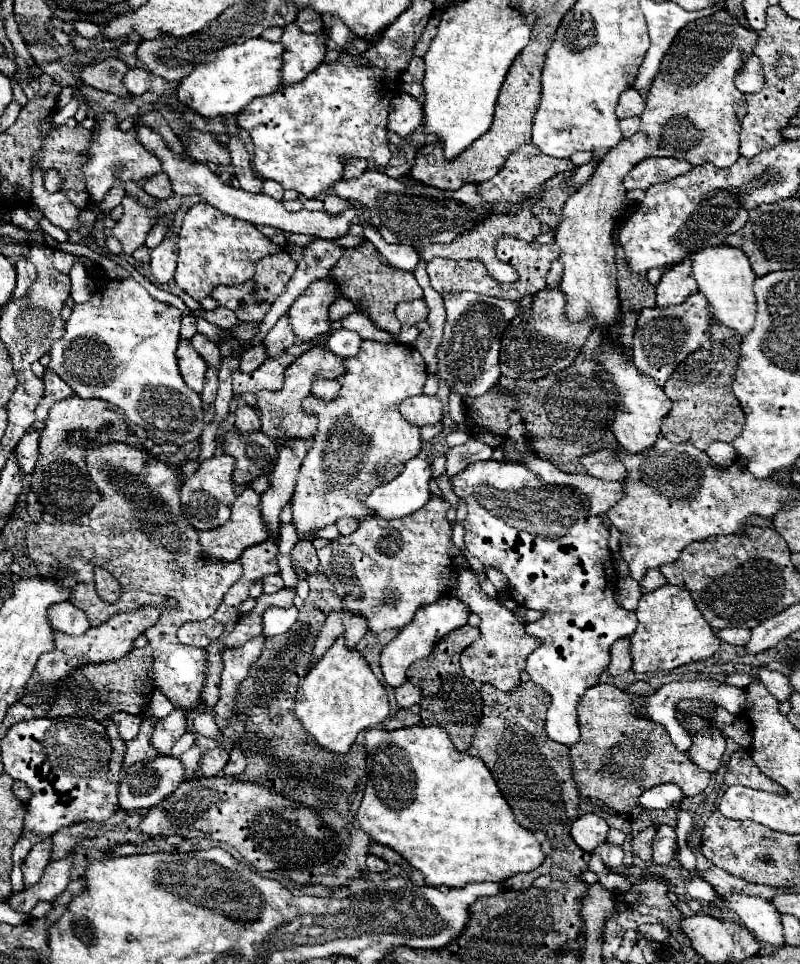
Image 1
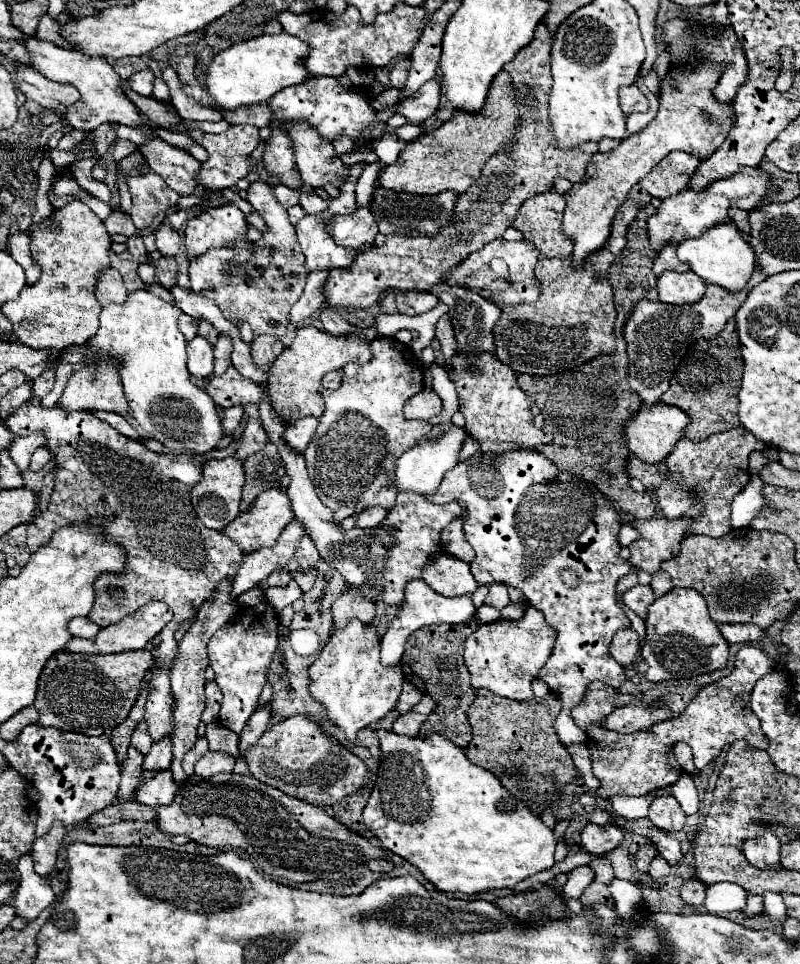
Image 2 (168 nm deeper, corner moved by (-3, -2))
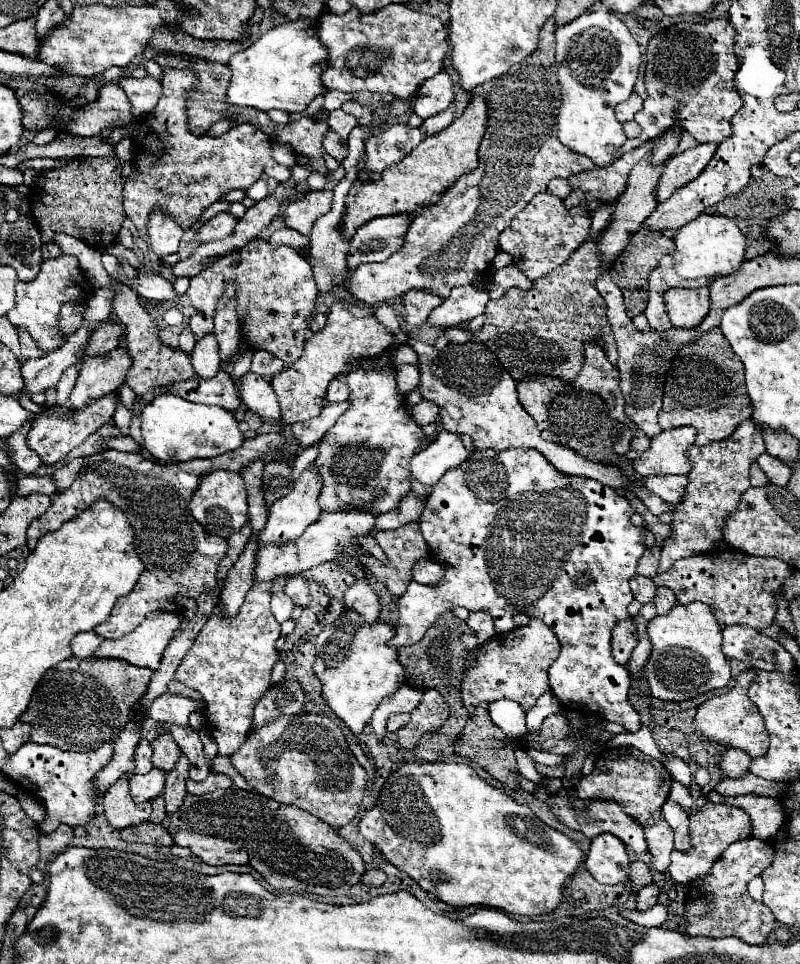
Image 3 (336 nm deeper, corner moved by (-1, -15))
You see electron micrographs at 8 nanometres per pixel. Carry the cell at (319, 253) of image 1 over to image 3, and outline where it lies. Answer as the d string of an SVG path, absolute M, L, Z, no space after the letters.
M391 123L391 127L387 127L385 131L369 135L365 143L367 163L359 173L359 179L367 181L369 171L383 171L385 167L399 163L425 137L427 135L419 127L409 127L407 123Z

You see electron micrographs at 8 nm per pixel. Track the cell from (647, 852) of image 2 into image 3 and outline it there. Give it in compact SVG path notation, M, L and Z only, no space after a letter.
M641 861L631 863L629 881L631 881L631 889L633 889L633 891L643 889L645 885L649 885L649 883L653 881L653 879L651 879L651 869L649 869L645 863L641 863Z

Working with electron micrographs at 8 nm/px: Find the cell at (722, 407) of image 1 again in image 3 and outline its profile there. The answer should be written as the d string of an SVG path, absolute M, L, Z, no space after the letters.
M709 329L697 341L683 345L671 361L671 369L665 377L663 409L659 411L659 425L663 429L691 425L697 429L695 445L707 445L711 441L727 439L741 421L751 417L751 401L747 399L747 387L743 383L745 371L741 359L731 351L731 345L719 331Z

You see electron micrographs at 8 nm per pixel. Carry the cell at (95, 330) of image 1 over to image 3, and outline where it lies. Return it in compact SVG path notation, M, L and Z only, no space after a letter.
M173 393L159 395L153 399L153 403L141 409L141 431L147 451L163 463L217 457L235 451L245 441L233 413L225 411L223 407L191 403Z

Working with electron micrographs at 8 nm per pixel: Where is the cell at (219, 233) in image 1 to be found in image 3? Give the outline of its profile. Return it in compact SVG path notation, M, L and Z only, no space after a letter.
M219 213L215 217L211 217L207 223L201 225L201 229L197 231L197 237L201 239L201 243L207 243L207 241L219 241L219 239L225 239L233 233L233 227L235 227L237 219L233 215L227 213Z

